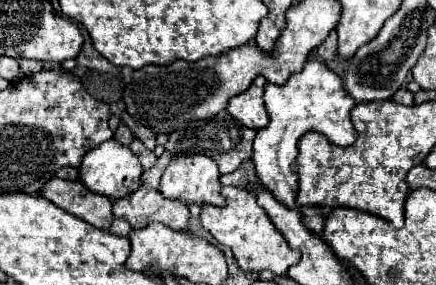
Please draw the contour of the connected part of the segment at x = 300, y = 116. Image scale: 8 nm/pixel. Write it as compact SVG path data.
M308 60L304 68L288 78L286 84L266 84L264 86L264 102L270 116L270 122L266 128L260 128L254 138L254 164L256 164L256 176L262 186L266 186L278 202L282 202L286 208L300 210L300 216L308 230L312 230L316 236L322 236L324 230L324 214L322 206L294 206L294 198L298 194L298 178L292 170L292 164L296 160L296 144L302 134L314 130L324 134L332 144L336 146L352 146L356 142L356 130L350 120L350 110L354 108L354 100L344 92L342 80L336 72L332 72L324 62L320 60Z

